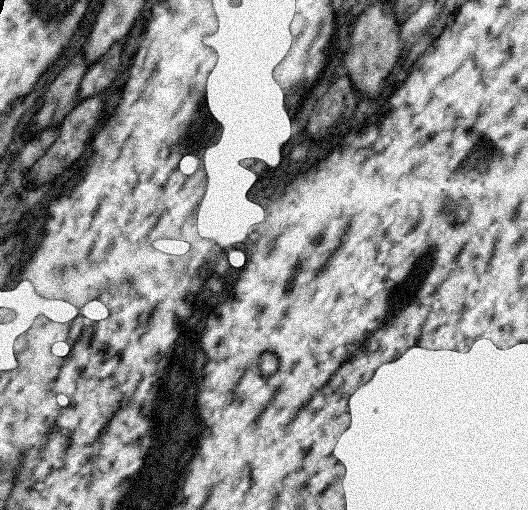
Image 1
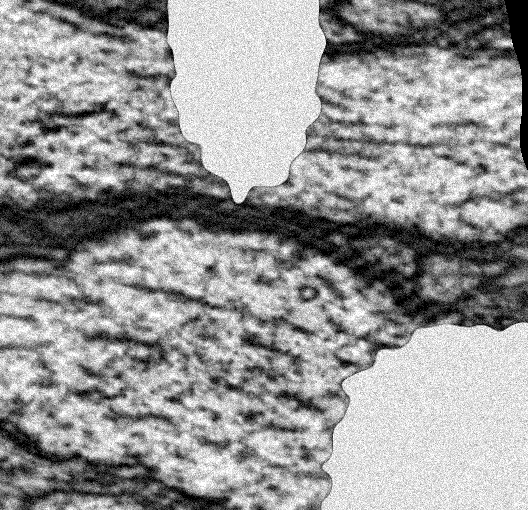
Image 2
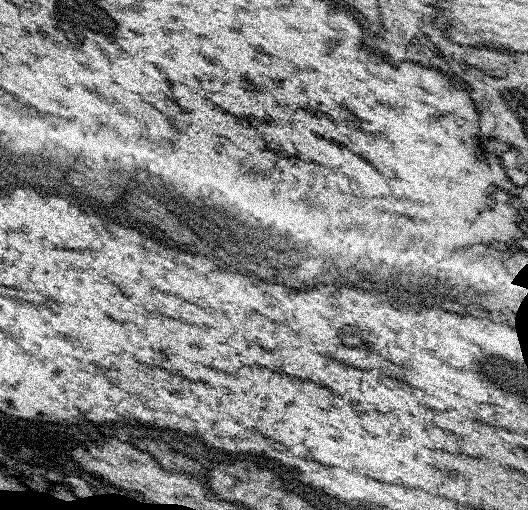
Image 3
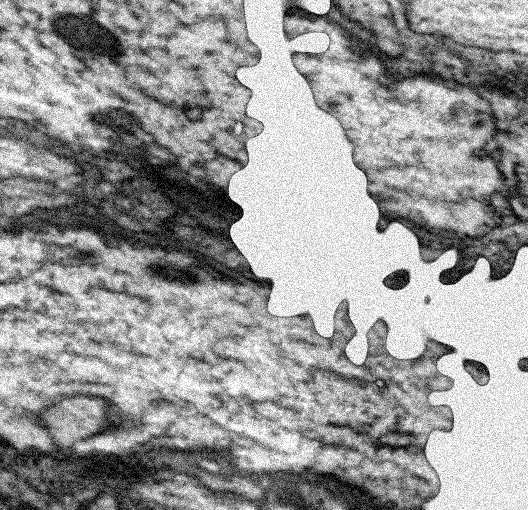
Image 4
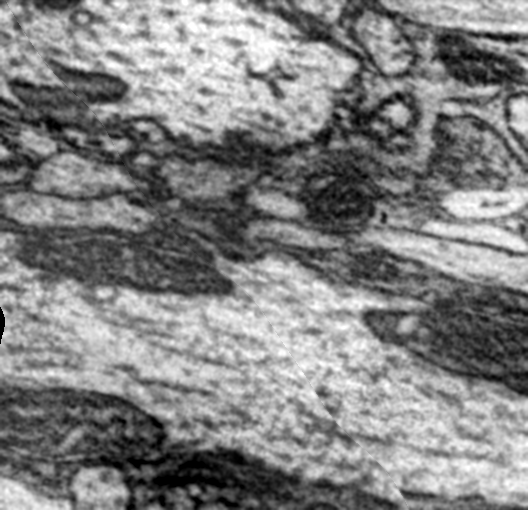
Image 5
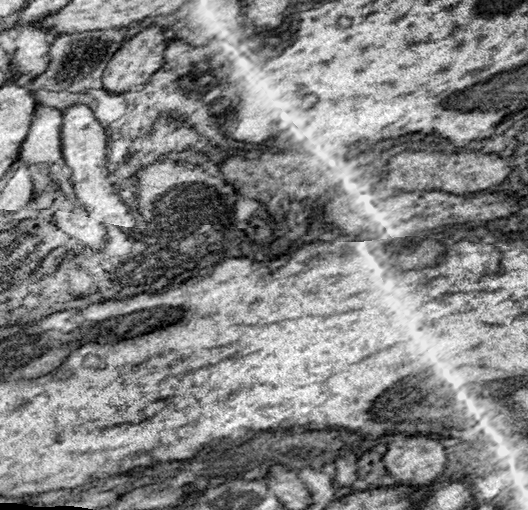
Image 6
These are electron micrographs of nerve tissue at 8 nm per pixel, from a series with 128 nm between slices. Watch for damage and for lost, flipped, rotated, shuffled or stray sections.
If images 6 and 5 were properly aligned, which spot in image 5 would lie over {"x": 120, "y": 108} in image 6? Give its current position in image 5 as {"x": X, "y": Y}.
{"x": 409, "y": 99}

